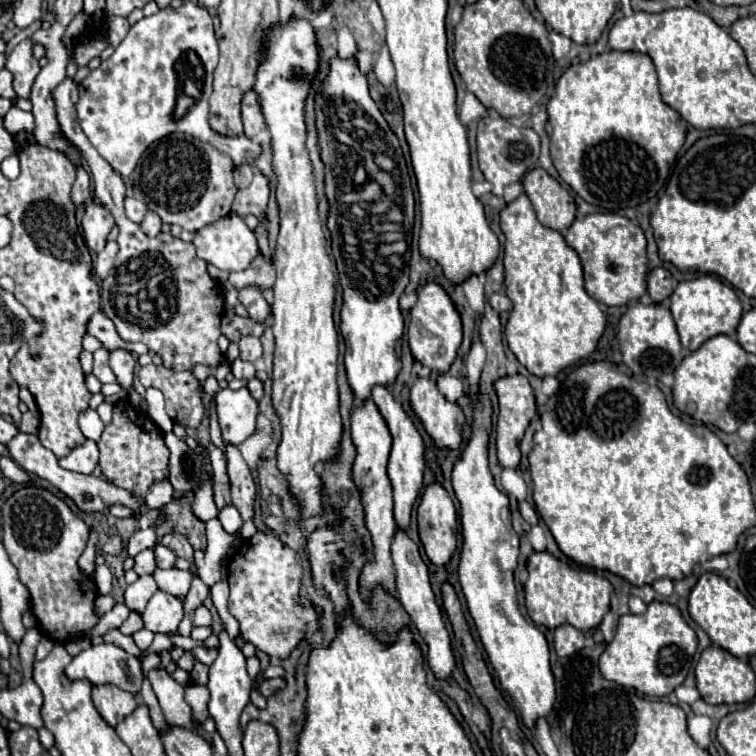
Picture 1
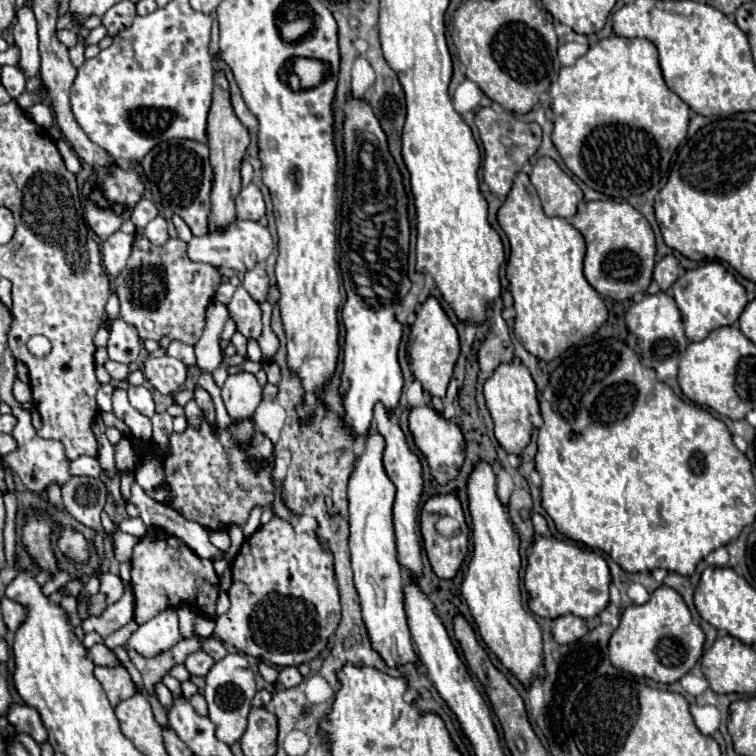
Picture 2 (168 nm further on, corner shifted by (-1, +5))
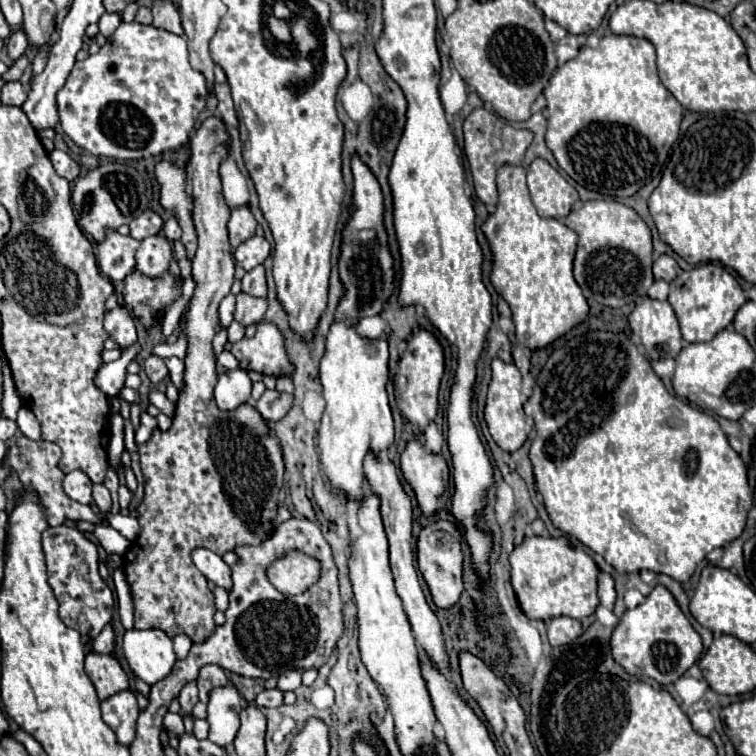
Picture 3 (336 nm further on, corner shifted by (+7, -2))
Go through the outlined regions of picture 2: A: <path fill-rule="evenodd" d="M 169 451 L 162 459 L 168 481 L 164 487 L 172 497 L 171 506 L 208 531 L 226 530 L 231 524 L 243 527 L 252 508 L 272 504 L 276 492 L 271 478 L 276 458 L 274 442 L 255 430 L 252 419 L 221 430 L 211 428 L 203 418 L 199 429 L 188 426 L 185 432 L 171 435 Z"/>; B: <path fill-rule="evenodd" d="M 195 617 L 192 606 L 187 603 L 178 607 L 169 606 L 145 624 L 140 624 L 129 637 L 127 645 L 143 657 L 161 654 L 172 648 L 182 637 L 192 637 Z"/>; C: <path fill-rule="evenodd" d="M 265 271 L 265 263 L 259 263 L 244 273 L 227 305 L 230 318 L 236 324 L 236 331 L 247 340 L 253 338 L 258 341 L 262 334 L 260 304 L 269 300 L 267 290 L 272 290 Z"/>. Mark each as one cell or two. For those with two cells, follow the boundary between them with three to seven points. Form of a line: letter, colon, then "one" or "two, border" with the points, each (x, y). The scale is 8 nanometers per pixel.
A: one
B: two, border (176, 607), (179, 631), (182, 636)
C: two, border (239, 283), (249, 294), (259, 305)

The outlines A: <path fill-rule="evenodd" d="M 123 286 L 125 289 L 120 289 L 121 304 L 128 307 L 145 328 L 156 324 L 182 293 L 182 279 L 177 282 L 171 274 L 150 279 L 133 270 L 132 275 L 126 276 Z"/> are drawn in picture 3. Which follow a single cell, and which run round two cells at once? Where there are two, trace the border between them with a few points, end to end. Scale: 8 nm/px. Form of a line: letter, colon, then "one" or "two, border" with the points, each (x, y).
A: one

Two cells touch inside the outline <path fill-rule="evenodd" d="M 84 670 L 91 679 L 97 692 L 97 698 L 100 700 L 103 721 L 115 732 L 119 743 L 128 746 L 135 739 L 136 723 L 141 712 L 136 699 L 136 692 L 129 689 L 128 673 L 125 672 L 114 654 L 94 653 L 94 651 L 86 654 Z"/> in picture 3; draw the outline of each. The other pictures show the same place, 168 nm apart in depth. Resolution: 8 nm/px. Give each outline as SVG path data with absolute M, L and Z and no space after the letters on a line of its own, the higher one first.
M86 654L84 670L97 692L97 698L104 701L107 697L130 688L130 679L114 654Z
M131 689L119 691L100 701L102 719L115 732L119 743L128 746L136 735L136 723L141 709L136 692Z

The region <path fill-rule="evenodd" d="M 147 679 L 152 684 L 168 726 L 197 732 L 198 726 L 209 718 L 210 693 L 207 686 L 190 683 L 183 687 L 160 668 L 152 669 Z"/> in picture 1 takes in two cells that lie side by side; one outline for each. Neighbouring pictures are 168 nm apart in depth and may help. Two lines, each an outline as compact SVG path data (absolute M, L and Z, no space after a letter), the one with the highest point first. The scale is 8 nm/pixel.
M160 668L152 669L147 679L152 684L166 724L197 732L200 724L194 719L192 709L185 701L185 687L179 685L167 671Z
M190 683L185 687L185 701L192 709L194 719L201 725L209 718L208 700L210 693L207 686Z

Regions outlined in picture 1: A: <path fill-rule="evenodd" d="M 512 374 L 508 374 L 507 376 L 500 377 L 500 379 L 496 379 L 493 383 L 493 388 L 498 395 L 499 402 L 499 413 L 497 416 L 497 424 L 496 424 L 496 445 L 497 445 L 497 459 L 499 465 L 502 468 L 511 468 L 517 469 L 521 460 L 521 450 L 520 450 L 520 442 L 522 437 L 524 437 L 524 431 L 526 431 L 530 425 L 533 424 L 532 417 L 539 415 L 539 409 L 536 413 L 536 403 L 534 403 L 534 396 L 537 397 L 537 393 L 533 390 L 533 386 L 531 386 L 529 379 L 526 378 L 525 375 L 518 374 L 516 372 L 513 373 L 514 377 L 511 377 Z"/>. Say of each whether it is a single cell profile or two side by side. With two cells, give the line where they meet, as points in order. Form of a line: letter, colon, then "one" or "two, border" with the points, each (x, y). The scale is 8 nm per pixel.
A: one

